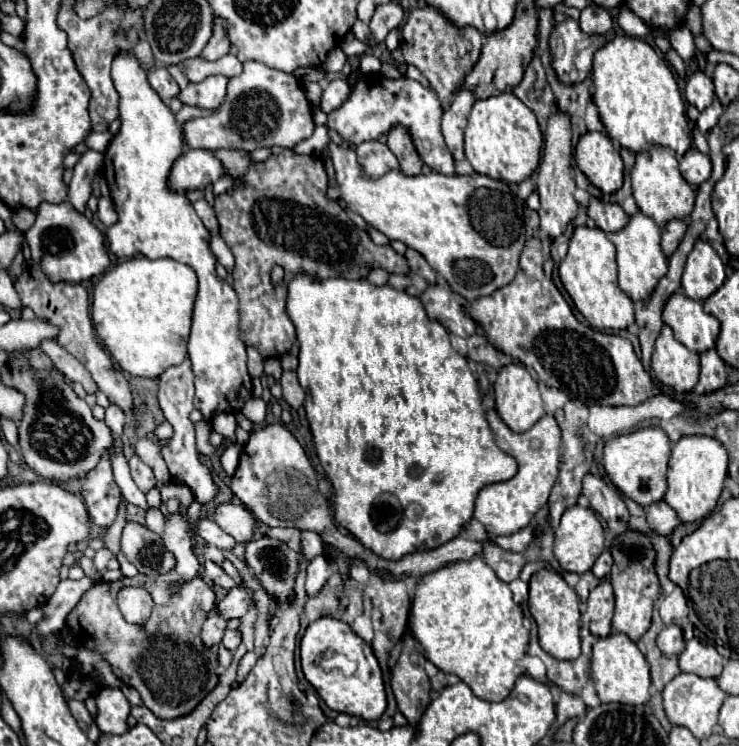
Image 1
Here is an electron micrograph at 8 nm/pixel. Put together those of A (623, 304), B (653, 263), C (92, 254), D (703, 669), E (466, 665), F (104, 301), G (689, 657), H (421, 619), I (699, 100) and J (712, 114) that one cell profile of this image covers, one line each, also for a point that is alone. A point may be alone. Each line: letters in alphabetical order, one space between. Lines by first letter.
A
B
C
D G
E H
F
I
J

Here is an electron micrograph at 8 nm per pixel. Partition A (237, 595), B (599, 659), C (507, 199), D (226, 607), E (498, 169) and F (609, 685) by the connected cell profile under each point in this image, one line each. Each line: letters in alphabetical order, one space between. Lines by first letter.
A D
B F
C
E

